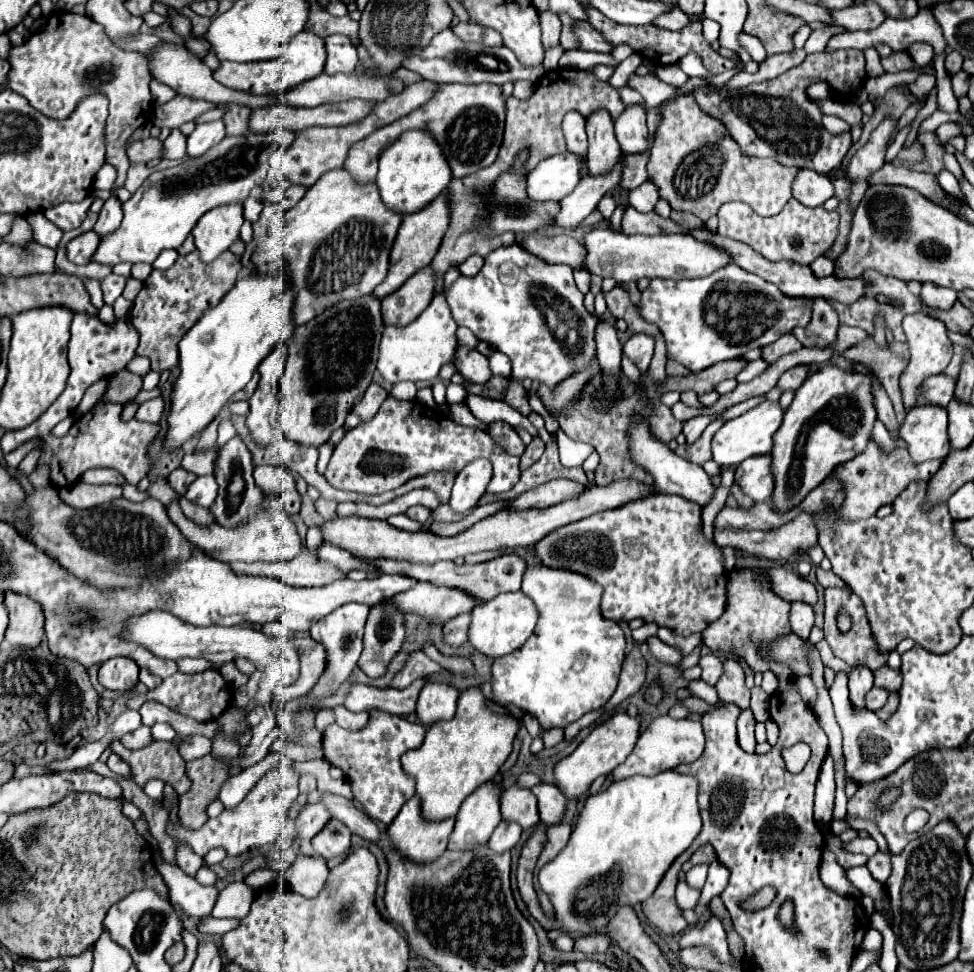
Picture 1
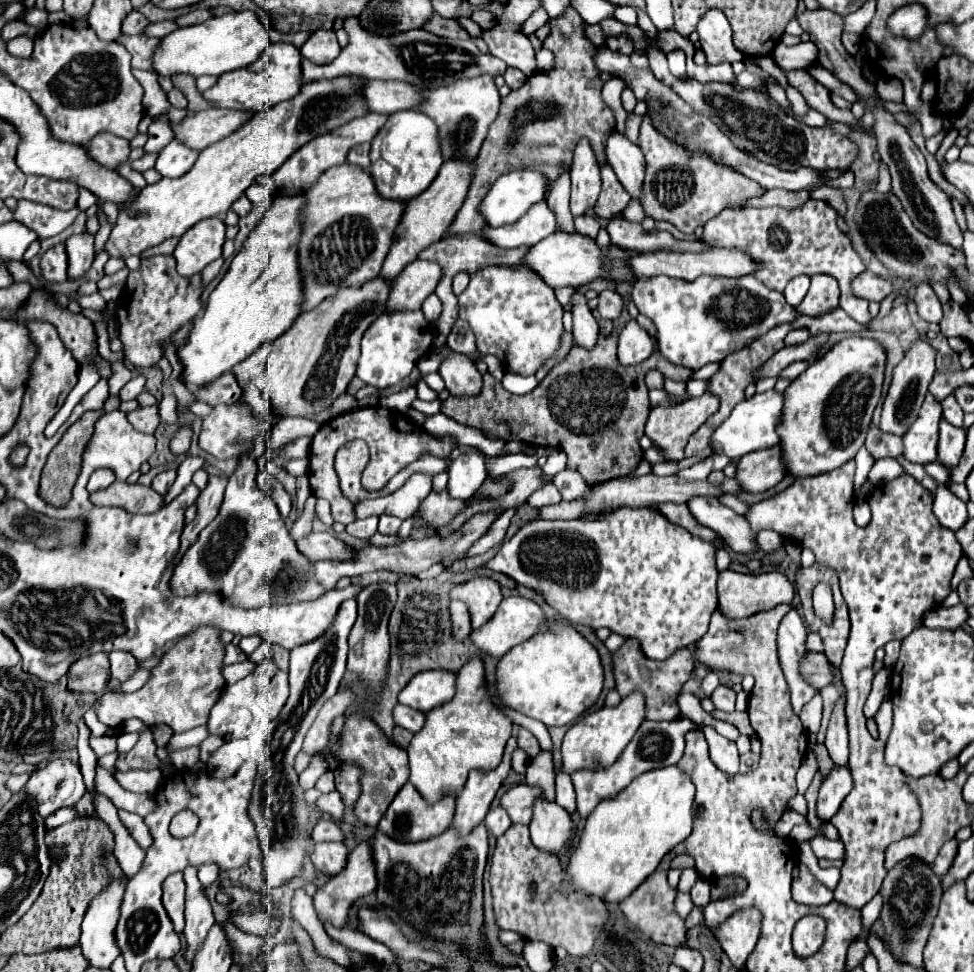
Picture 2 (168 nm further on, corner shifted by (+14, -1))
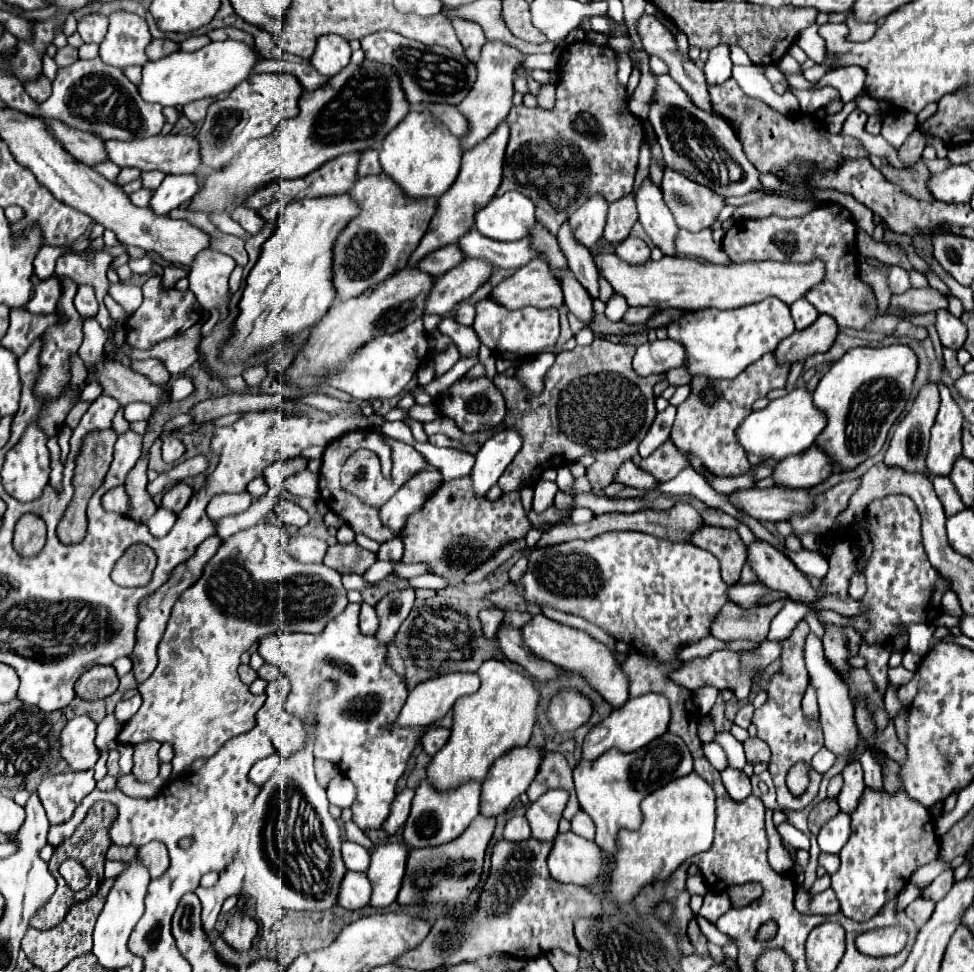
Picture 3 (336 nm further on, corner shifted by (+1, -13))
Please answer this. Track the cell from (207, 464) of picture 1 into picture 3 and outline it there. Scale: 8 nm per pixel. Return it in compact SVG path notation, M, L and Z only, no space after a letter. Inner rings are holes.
M247 492L241 494L219 494L215 496L209 506L207 506L207 514L211 520L219 520L225 518L229 514L239 514L245 512L251 506L251 496Z

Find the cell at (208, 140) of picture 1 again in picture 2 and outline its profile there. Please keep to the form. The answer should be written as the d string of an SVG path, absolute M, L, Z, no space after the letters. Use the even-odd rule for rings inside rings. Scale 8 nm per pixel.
M170 142L156 160L156 170L166 178L178 178L192 168L200 150L186 150L186 146L178 146L178 142Z

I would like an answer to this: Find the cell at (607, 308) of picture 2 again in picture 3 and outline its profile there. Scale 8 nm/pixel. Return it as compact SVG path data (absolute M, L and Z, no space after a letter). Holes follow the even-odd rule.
M635 306L635 308L629 308L627 310L627 314L625 314L625 322L627 324L641 324L641 322L647 322L653 314L657 312L657 308L655 306Z

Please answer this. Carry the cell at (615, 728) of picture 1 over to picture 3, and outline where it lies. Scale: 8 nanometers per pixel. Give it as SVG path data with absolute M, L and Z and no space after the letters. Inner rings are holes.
M643 694L637 698L629 698L621 708L613 710L605 720L591 728L583 742L583 760L595 760L611 748L619 748L621 752L639 750L641 746L667 732L669 716L669 700L661 694Z

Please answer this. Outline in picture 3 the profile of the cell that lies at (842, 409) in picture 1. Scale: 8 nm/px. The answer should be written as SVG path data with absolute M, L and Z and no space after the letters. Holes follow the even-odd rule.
M903 344L851 348L829 368L813 392L815 406L827 414L827 426L815 444L831 456L835 468L851 470L883 448L891 426L907 408L915 374L917 356Z

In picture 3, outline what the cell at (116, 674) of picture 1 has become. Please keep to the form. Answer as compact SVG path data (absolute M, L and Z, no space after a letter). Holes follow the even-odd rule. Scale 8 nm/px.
M93 666L75 684L77 698L97 700L111 696L119 686L119 678L113 666Z

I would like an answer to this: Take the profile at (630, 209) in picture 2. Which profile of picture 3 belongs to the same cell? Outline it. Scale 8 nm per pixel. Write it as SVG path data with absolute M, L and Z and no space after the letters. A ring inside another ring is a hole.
M709 228L697 234L681 230L677 238L677 250L681 256L699 256L711 264L731 264L727 254L723 254L723 248L713 242Z

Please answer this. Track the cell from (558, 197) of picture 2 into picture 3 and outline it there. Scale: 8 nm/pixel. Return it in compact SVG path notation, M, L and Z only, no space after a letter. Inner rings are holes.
M567 222L561 226L557 240L569 262L569 270L575 274L575 278L581 282L581 286L591 294L591 298L597 300L599 298L599 276L597 276L597 270L593 264L591 250L573 240L573 234L571 234Z

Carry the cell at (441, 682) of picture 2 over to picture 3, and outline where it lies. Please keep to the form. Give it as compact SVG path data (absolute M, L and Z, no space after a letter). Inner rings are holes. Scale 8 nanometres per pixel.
M443 674L443 678L431 678L431 682L421 682L415 686L415 690L409 692L409 698L403 706L403 712L399 714L397 722L399 726L421 726L427 724L423 720L441 720L457 698L475 694L479 690L479 676L477 674Z

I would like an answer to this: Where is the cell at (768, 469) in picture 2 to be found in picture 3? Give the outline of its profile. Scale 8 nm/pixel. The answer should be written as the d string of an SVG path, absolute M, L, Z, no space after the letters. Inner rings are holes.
M811 446L809 450L789 456L775 466L773 478L779 486L789 488L813 488L833 474L835 466L829 462L829 456L819 448Z

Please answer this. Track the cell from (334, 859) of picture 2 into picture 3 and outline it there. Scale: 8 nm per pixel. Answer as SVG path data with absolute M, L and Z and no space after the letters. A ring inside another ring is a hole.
M347 872L343 882L341 882L341 890L339 890L339 906L343 906L345 910L361 910L365 906L369 906L371 900L371 884L367 880L365 874L359 872Z

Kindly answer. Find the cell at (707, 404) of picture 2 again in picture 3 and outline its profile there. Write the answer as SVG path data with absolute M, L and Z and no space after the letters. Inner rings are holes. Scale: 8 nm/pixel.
M667 440L661 448L657 448L649 458L641 460L639 464L639 468L649 472L657 482L667 482L675 478L685 466L689 466L689 460L671 440Z

